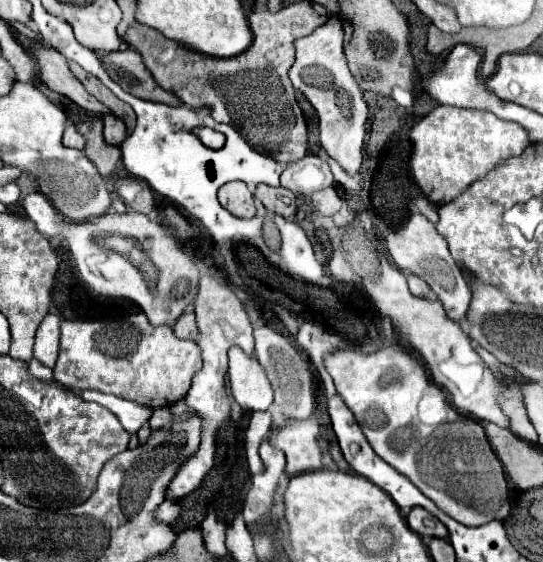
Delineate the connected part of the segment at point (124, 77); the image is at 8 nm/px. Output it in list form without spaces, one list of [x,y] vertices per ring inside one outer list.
[[[126,47],[126,49],[120,49],[120,51],[102,53],[100,63],[104,65],[110,79],[118,81],[118,85],[122,89],[126,89],[128,93],[132,93],[132,95],[136,95],[140,99],[180,105],[180,101],[172,93],[166,93],[154,81],[152,73],[144,67],[142,57],[134,49]]]

